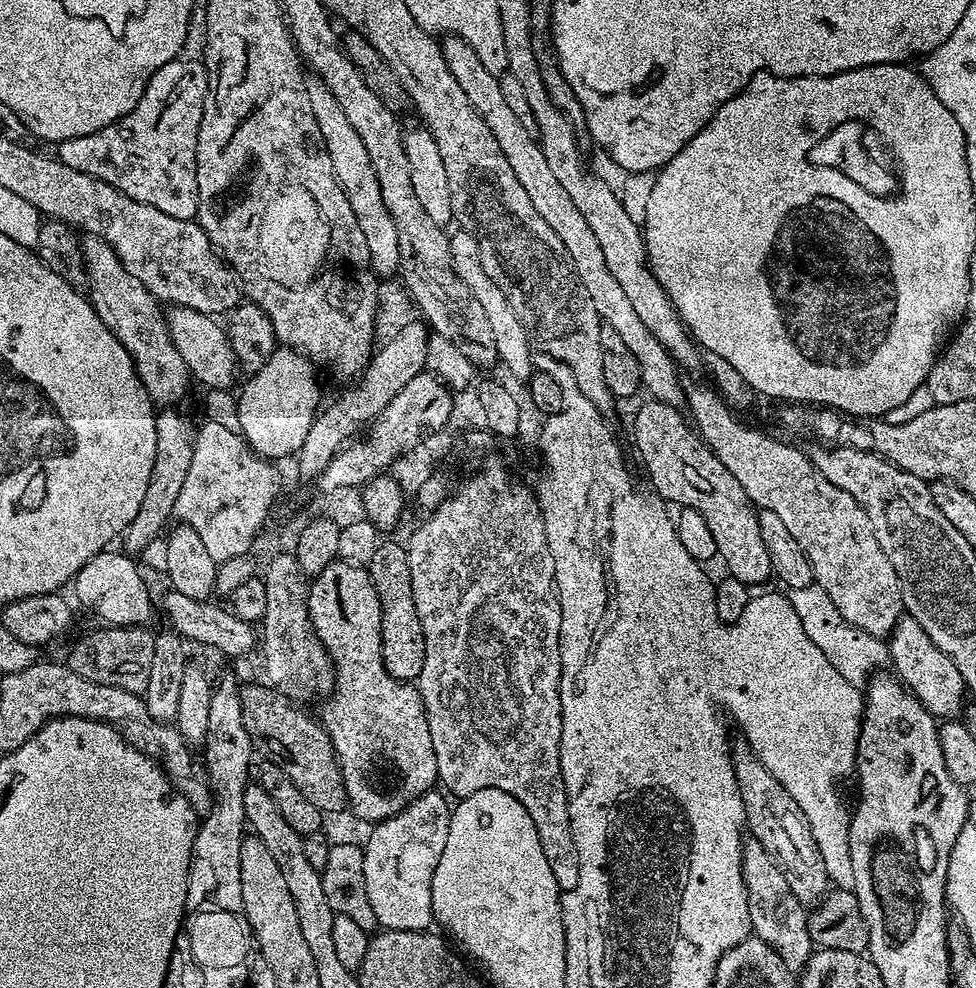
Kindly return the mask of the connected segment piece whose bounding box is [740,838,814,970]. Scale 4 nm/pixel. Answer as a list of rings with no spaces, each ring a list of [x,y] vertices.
[[[748,838],[742,843],[742,882],[746,886],[746,902],[748,903],[748,913],[752,923],[752,932],[766,946],[770,946],[782,958],[782,962],[793,970],[803,970],[808,964],[814,951],[814,945],[810,938],[808,929],[808,912],[805,905],[801,904],[798,898],[794,898],[794,890],[790,890],[790,885],[786,882],[786,874],[782,874],[780,864],[762,846],[762,842]]]

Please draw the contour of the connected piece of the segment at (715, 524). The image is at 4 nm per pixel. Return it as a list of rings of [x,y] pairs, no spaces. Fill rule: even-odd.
[[[649,399],[636,412],[632,436],[640,451],[640,460],[656,487],[655,495],[669,505],[693,508],[705,518],[714,534],[719,559],[728,563],[727,575],[749,586],[773,579],[770,554],[758,530],[758,512],[751,498],[707,447],[696,428],[681,415],[681,409]]]

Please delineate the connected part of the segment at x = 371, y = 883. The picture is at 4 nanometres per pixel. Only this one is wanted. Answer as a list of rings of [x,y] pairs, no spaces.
[[[433,790],[423,792],[418,799],[410,802],[401,812],[394,814],[388,820],[381,820],[375,825],[376,828],[368,836],[368,841],[363,841],[364,850],[364,869],[366,870],[366,895],[370,898],[370,910],[374,910],[374,918],[381,929],[393,932],[394,930],[406,930],[407,932],[423,932],[431,929],[434,924],[432,914],[432,879],[434,870],[438,866],[438,858],[442,858],[442,850],[446,850],[446,834],[450,834],[450,818],[452,817],[452,808],[448,804],[449,797],[443,791]]]

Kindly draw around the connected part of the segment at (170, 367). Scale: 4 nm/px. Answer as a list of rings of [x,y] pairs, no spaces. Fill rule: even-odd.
[[[85,235],[82,240],[84,249],[84,269],[88,286],[86,295],[92,301],[92,309],[102,318],[102,322],[126,346],[136,367],[142,386],[146,386],[148,397],[160,406],[172,406],[188,392],[190,373],[182,354],[174,346],[168,333],[165,313],[156,297],[150,295],[146,286],[122,266],[118,254],[102,238]],[[160,308],[161,312],[160,312]]]

